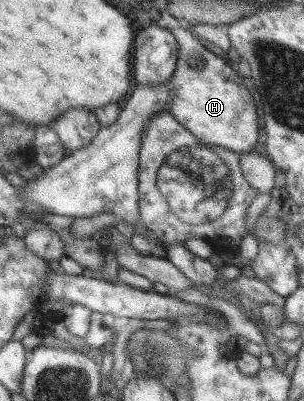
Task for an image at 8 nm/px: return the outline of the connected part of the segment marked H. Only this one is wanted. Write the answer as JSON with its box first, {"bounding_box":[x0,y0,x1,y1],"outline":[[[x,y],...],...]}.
{"bounding_box":[166,26,259,155],"outline":[[[173,26],[170,32],[178,45],[178,57],[168,81],[172,99],[166,110],[201,143],[239,155],[252,151],[259,132],[257,114],[236,66],[201,46],[189,30]]]}

